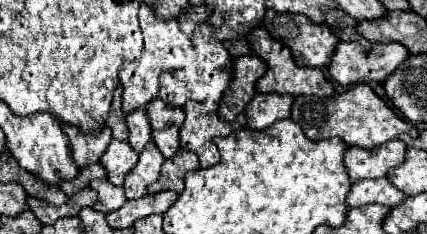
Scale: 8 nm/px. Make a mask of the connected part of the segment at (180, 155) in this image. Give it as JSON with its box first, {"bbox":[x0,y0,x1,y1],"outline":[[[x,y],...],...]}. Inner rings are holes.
{"bbox":[148,149,198,195],"outline":[[[180,149],[172,159],[164,161],[160,179],[148,187],[148,193],[154,195],[158,191],[168,191],[168,189],[180,193],[184,189],[184,175],[196,169],[198,169],[198,157],[192,151]]]}

